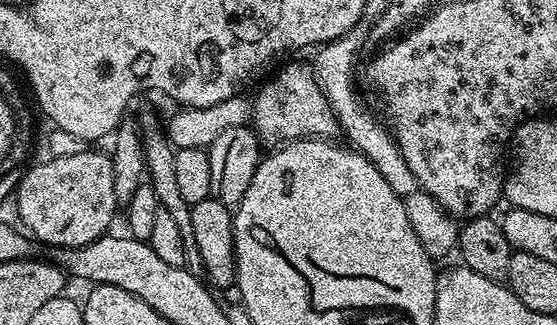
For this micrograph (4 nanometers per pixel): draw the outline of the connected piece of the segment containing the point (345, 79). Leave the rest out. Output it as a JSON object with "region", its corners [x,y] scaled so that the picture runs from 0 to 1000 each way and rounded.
{"region":[[[639,83],[616,114],[607,114],[603,126],[589,126],[585,138],[571,154],[573,163],[562,185],[562,209],[573,240],[573,255],[580,268],[594,326],[601,342],[601,360],[609,369],[610,394],[619,412],[621,431],[628,437],[645,468],[668,489],[680,483],[716,483],[716,455],[709,437],[700,394],[686,369],[673,372],[673,360],[652,326],[652,311],[645,302],[645,286],[637,277],[641,262],[641,191],[648,175],[648,154],[655,138],[655,102],[650,86]]]}

